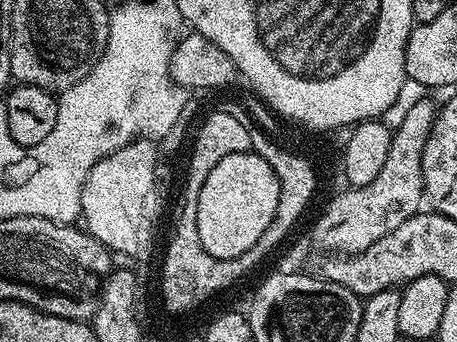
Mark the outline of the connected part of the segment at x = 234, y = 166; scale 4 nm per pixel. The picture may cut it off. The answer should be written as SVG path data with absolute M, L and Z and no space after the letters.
M243 152L222 158L222 162L206 174L198 196L198 235L207 254L223 260L246 254L246 250L266 234L266 226L270 226L278 210L279 193L278 178L264 156Z

